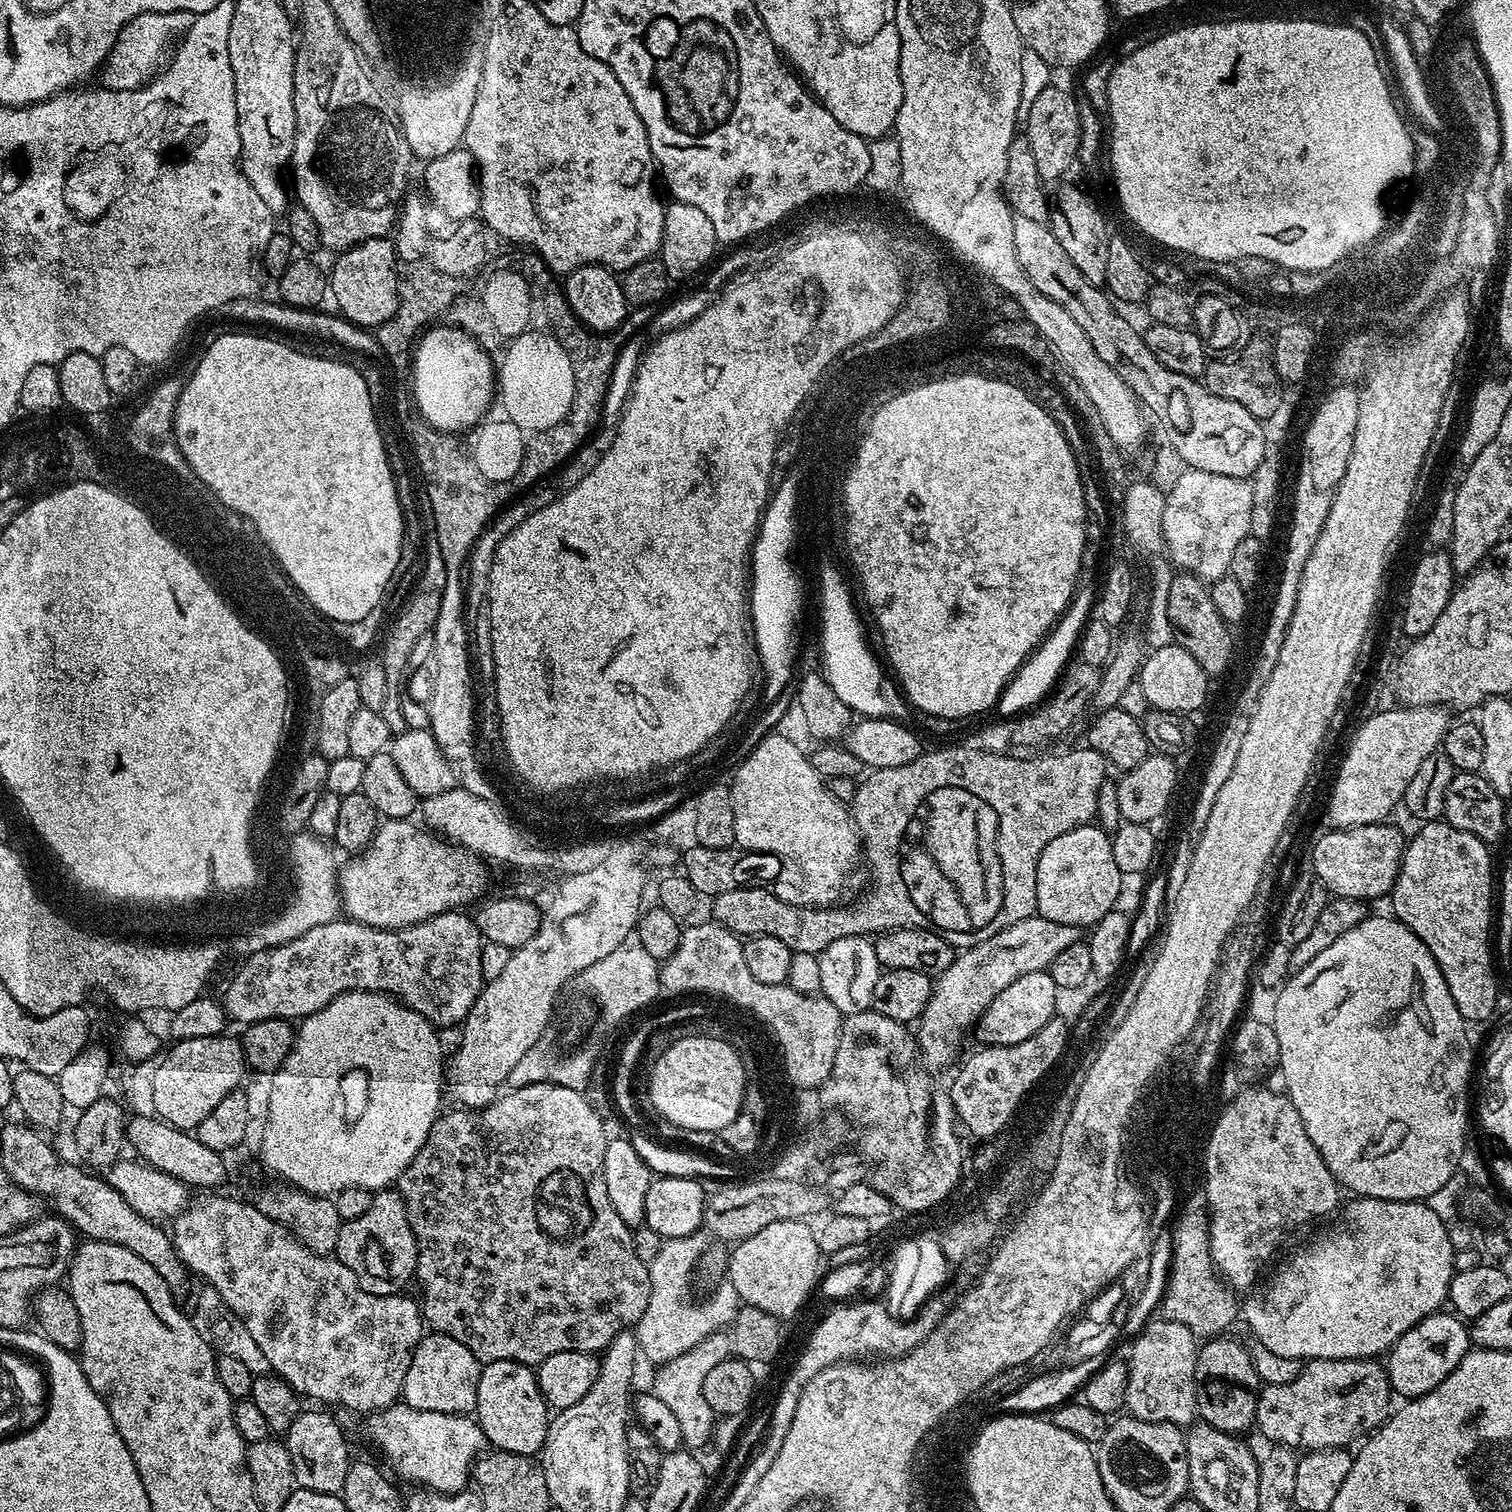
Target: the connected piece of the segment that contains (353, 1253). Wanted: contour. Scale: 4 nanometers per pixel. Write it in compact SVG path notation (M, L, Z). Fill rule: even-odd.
M380 1190L373 1195L366 1214L341 1223L334 1256L358 1278L362 1290L375 1296L395 1296L403 1293L408 1283L413 1283L419 1253L408 1221L408 1207L399 1191Z

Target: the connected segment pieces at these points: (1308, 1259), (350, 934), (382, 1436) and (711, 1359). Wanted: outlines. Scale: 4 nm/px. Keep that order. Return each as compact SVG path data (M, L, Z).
M1369 1196L1352 1198L1343 1205L1339 1213L1340 1220L1333 1219L1328 1229L1321 1236L1316 1236L1305 1248L1300 1248L1272 1277L1261 1292L1253 1291L1248 1301L1242 1304L1242 1320L1257 1337L1259 1344L1266 1350L1274 1350L1274 1354L1282 1354L1282 1358L1294 1358L1301 1362L1310 1360L1370 1360L1385 1355L1422 1318L1433 1316L1445 1307L1452 1281L1454 1249L1448 1233L1449 1225L1431 1210L1427 1202L1418 1200L1375 1200Z
M463 911L444 912L409 928L380 929L366 927L350 918L337 918L308 930L306 934L258 954L234 982L228 1002L223 1005L225 1015L242 1026L258 1021L285 1018L301 1020L324 1009L336 996L344 992L387 992L422 1014L438 1028L459 1025L468 1016L484 985L481 968L483 936L476 921Z
M397 1402L391 1404L388 1408L381 1408L379 1412L373 1412L367 1417L368 1420L368 1436L373 1440L374 1443L380 1447L382 1455L388 1459L388 1464L401 1476L404 1480L409 1480L410 1483L416 1484L412 1486L419 1486L424 1490L431 1490L434 1492L463 1492L469 1487L470 1477L474 1472L474 1465L478 1459L478 1454L483 1453L486 1448L486 1441L479 1424L476 1423L475 1419L468 1414L442 1414L441 1412L435 1412L434 1410L418 1410L412 1408L406 1403Z
M713 1334L705 1338L702 1342L694 1345L690 1350L684 1351L678 1358L668 1360L655 1372L654 1385L652 1391L666 1406L673 1411L681 1427L684 1443L690 1450L703 1448L714 1428L716 1421L715 1412L707 1405L706 1396L702 1389L706 1380L706 1374L714 1370L718 1363L726 1361L733 1353L732 1340L726 1334Z

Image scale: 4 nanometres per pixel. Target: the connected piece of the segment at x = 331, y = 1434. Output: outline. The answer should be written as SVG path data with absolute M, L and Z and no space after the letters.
M302 1410L294 1422L290 1422L286 1433L286 1443L290 1462L294 1462L294 1478L297 1485L318 1494L331 1496L343 1493L350 1457L348 1457L348 1440L340 1429L340 1424L331 1416L331 1411L308 1412Z

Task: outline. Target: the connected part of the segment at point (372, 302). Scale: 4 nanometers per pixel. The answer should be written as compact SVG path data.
M391 239L367 240L345 248L330 268L330 296L336 299L339 315L359 328L379 329L395 315L399 306L396 245Z

